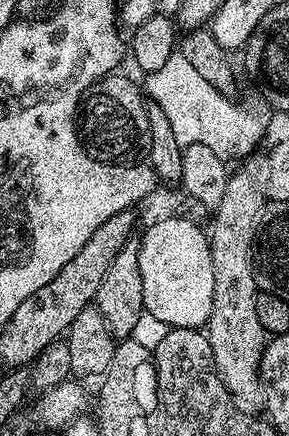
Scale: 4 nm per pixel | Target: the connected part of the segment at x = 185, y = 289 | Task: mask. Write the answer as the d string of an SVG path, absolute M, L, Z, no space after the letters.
M184 217L159 219L150 222L145 236L139 239L137 256L139 257L139 277L143 279L143 301L145 311L157 317L172 329L174 327L204 328L209 321L211 301L215 293L215 273L211 265L209 237L196 222Z

